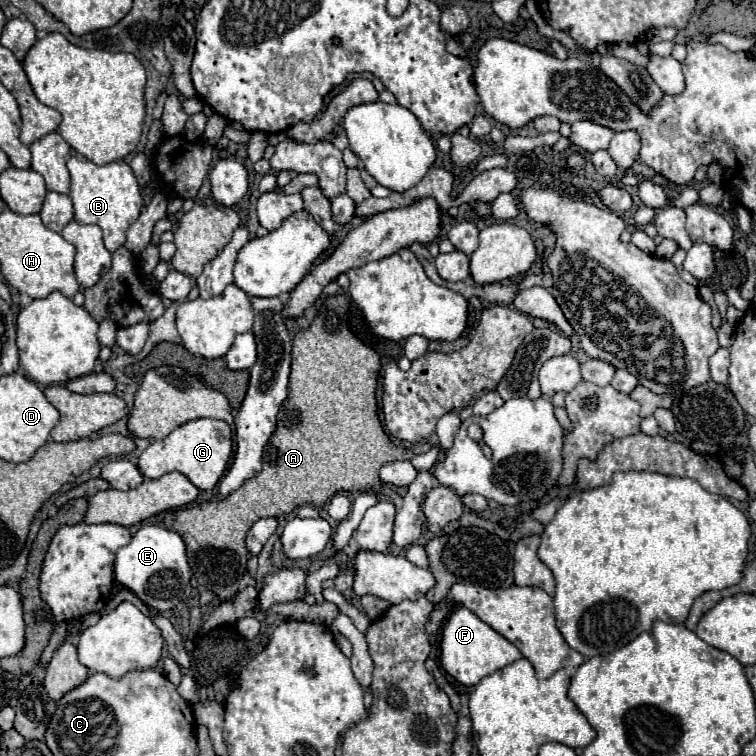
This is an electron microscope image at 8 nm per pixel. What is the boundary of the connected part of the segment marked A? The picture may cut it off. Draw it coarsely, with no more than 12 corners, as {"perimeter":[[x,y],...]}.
{"perimeter":[[328,296],[294,336],[262,472],[172,510],[196,580],[232,602],[260,518],[378,492],[420,450],[378,420],[380,356]]}

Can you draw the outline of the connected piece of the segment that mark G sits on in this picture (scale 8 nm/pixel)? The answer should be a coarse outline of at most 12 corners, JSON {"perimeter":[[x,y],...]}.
{"perimeter":[[198,418],[138,458],[146,478],[182,472],[212,490],[232,456],[232,430]]}

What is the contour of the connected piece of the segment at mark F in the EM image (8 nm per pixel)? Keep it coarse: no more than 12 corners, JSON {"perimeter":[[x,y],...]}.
{"perimeter":[[464,606],[446,620],[444,670],[464,686],[522,652]]}

